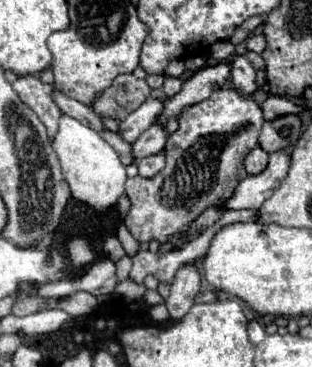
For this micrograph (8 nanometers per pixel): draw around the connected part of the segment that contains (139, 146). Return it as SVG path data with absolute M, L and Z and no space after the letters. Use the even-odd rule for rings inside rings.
M152 125L146 133L142 133L134 143L132 143L132 163L138 163L140 159L148 155L156 155L158 151L164 149L166 145L166 131L160 125Z

